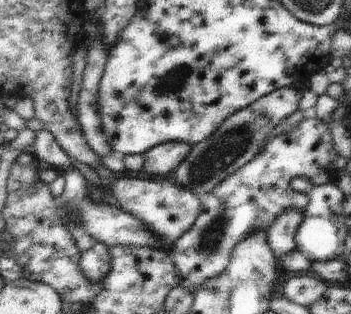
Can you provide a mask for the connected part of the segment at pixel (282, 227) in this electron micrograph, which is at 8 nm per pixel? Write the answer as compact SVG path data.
M285 213L281 215L267 231L267 243L275 255L275 259L281 263L281 259L285 255L289 255L291 251L297 249L297 243L295 243L295 233L299 229L303 221L303 215L301 213Z

